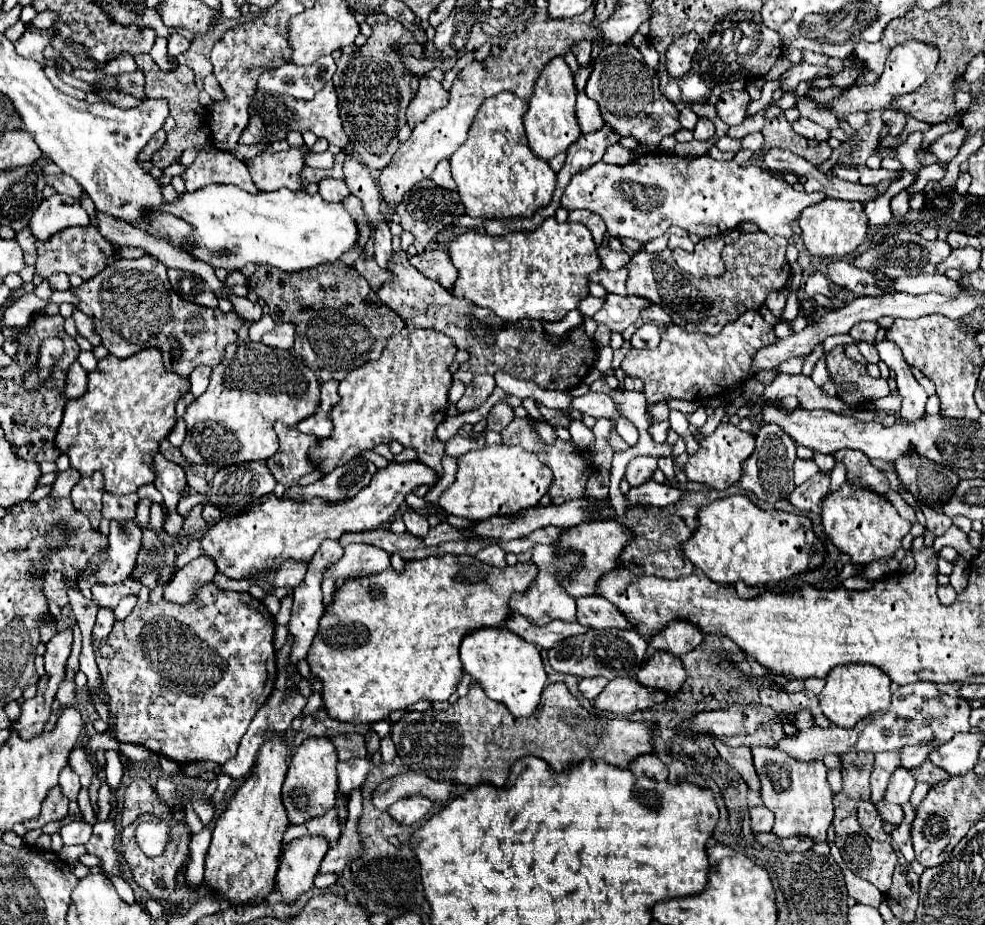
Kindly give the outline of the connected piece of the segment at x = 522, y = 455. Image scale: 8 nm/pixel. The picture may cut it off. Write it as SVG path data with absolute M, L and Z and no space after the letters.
M491 445L457 459L457 477L439 497L439 507L445 513L471 521L485 521L493 515L509 515L537 505L551 487L551 469L547 469L533 453L521 447Z

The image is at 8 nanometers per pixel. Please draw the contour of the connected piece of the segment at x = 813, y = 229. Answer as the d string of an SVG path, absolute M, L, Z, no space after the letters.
M825 199L817 205L807 207L801 217L799 225L803 229L803 241L811 255L817 257L829 257L839 259L849 253L853 253L867 235L867 215L863 211L863 205L857 201L843 201L843 199Z

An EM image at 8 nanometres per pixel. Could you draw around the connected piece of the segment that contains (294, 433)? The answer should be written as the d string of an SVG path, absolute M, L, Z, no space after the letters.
M275 423L275 431L279 435L279 449L265 461L265 465L277 483L285 487L297 485L303 475L313 471L309 447L319 443L319 439L301 433L297 427L283 427L283 423Z

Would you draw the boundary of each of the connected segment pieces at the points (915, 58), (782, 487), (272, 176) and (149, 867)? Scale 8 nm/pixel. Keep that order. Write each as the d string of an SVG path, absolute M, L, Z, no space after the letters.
M921 41L901 43L901 45L891 49L891 53L887 57L887 63L885 63L885 71L877 79L877 83L873 83L873 85L851 85L839 97L835 97L831 103L827 103L827 105L823 103L823 109L831 111L839 119L843 119L843 117L847 117L849 113L855 113L855 111L887 109L891 105L893 97L903 95L903 93L911 93L919 85L923 85L923 81L935 71L937 59L939 59L939 51L931 45L927 45L927 43L921 43Z
M763 425L763 429L759 429L757 433L757 447L751 453L751 457L743 463L743 473L739 479L739 485L745 491L755 493L755 497L765 503L765 505L773 505L779 499L787 499L791 495L791 491L795 489L793 479L791 479L791 471L793 471L793 461L795 461L795 443L789 435L785 435L783 431L779 431L777 425Z
M289 149L285 153L265 151L247 161L253 183L259 191L277 191L287 187L291 191L301 191L299 171L303 169L303 153L307 149Z
M139 815L139 819L135 823L131 823L127 829L123 829L123 833L121 833L121 855L129 863L129 867L133 871L133 879L139 887L143 887L155 899L167 899L171 895L171 891L175 891L177 871L181 869L181 865L187 859L187 853L189 853L187 845L189 845L189 839L191 839L191 831L189 831L187 823L179 823L173 817L171 823L169 823L169 845L165 847L165 851L159 857L149 859L145 853L141 853L141 847L135 841L135 829L141 821L159 821L159 817L157 815Z

